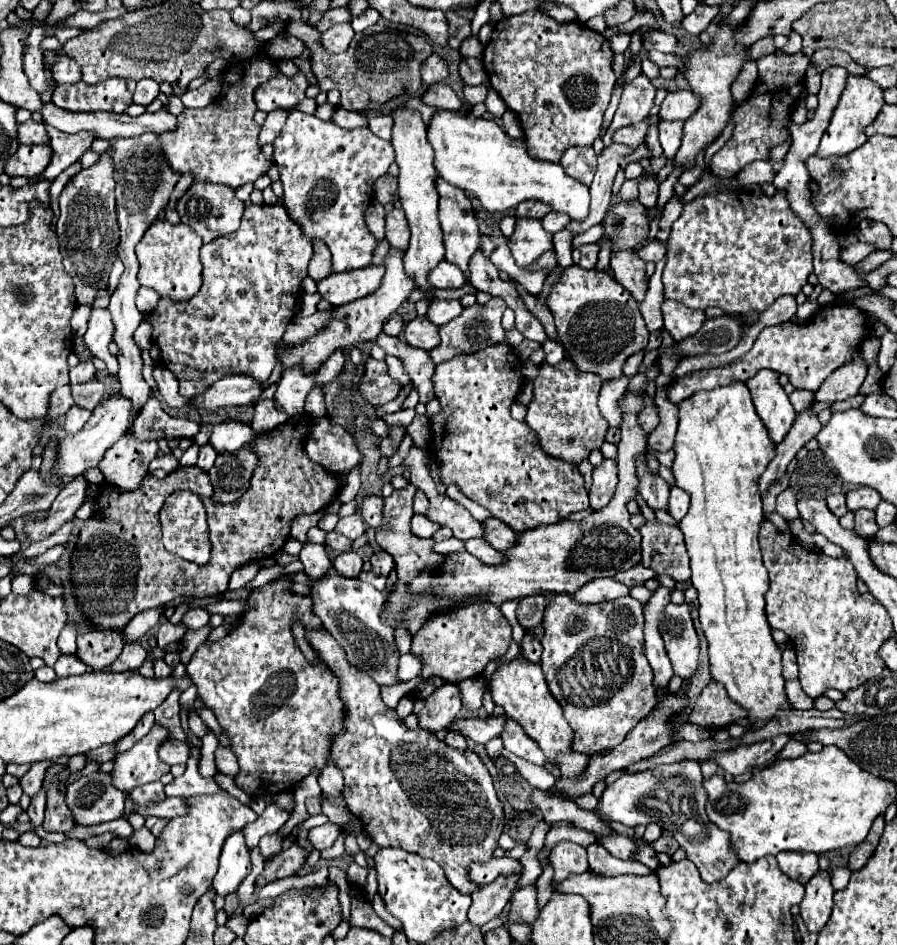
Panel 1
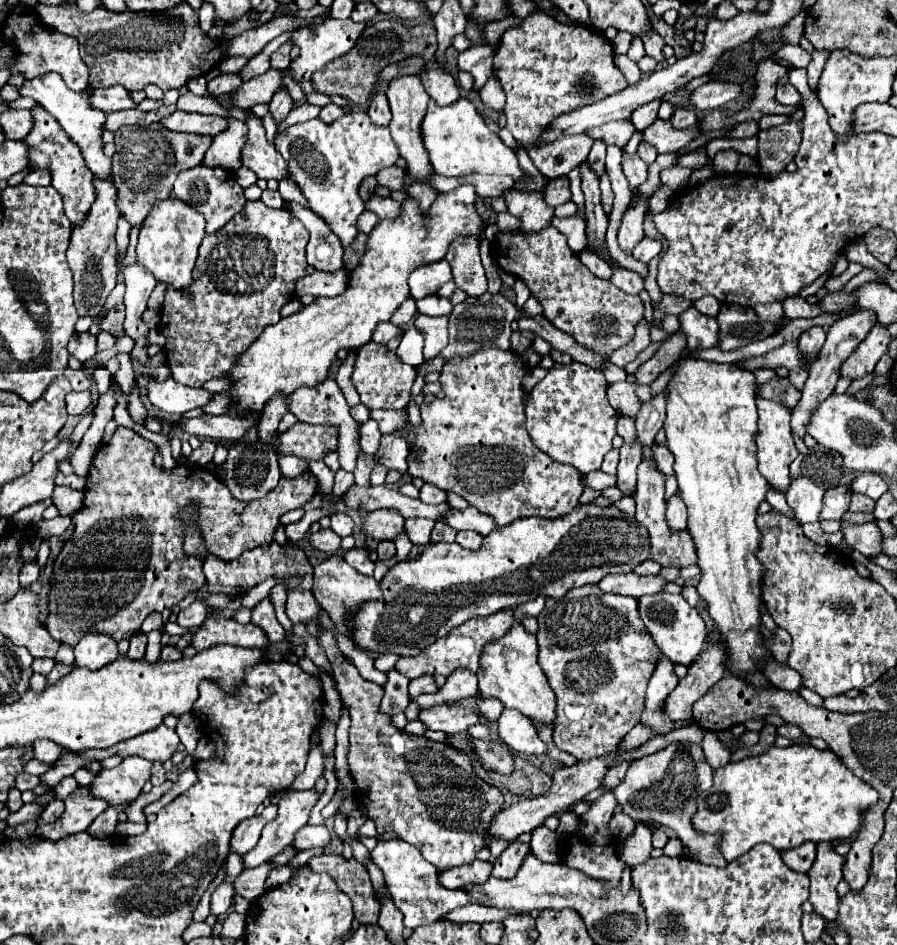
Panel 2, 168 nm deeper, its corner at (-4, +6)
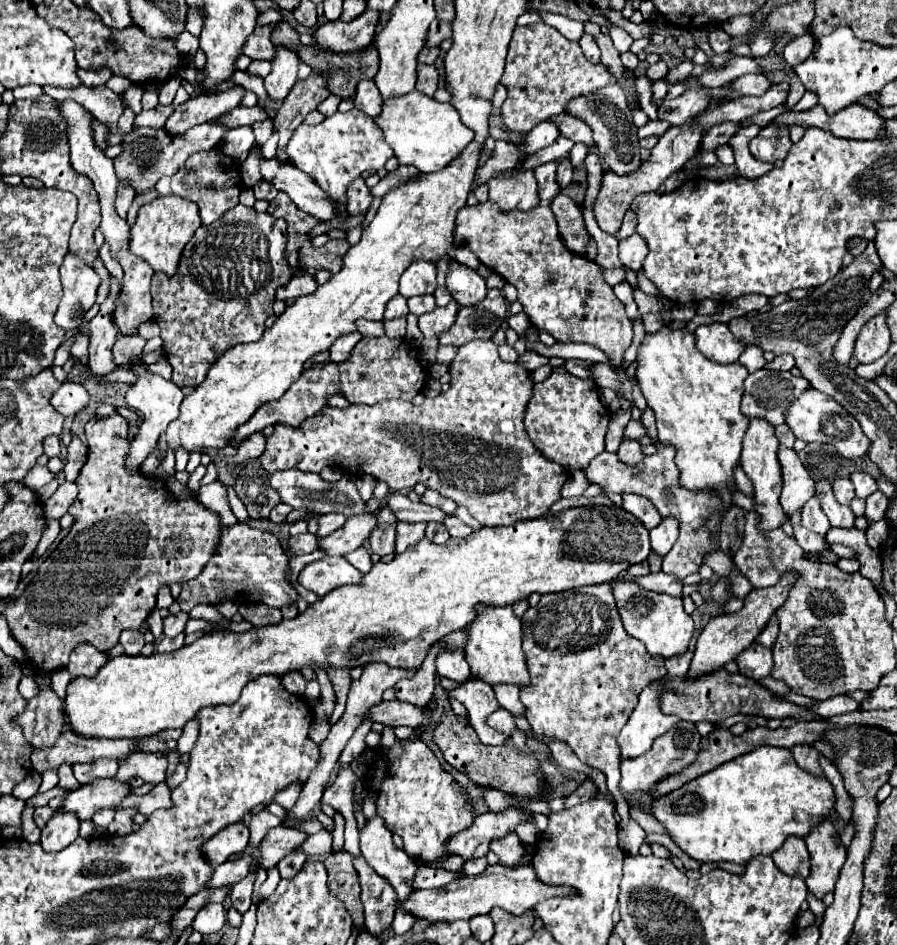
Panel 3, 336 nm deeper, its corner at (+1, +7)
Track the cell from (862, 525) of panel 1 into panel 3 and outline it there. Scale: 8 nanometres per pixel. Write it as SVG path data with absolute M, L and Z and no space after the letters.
M842 477L842 479L836 479L834 481L834 495L836 495L836 501L842 503L842 505L850 505L852 499L856 497L854 495L854 485L848 477Z

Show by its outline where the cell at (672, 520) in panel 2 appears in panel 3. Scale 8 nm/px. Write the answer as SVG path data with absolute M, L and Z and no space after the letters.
M674 517L662 519L662 523L650 531L652 551L656 551L658 555L666 555L676 539L678 539L678 521Z

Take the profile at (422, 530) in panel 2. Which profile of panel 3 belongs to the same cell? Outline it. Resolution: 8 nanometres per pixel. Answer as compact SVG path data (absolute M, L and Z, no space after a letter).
M404 523L396 525L396 553L412 549L420 539L424 539L426 523Z

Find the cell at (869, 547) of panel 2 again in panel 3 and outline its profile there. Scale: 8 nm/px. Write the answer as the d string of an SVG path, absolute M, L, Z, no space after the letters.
M820 481L816 483L816 493L820 495L820 501L822 501L822 511L826 513L826 517L830 519L830 525L832 527L840 527L840 529L852 529L854 527L854 513L850 507L846 505L840 505L836 499L834 499L834 493L832 493L832 485Z

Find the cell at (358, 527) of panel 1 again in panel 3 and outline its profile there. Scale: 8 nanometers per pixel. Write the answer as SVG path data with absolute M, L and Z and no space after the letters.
M328 513L328 515L320 515L318 517L318 535L320 537L328 537L330 533L338 531L342 525L344 525L346 517L340 515L340 513Z

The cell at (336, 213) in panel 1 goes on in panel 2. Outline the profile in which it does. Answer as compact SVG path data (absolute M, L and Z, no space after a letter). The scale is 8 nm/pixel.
M367 112L345 114L333 124L325 124L319 118L295 124L275 138L275 148L289 162L291 178L309 200L313 212L327 222L343 246L355 240L355 224L365 210L359 196L359 184L367 176L375 176L381 168L393 166L399 158L399 148L393 142L389 128L373 124Z

